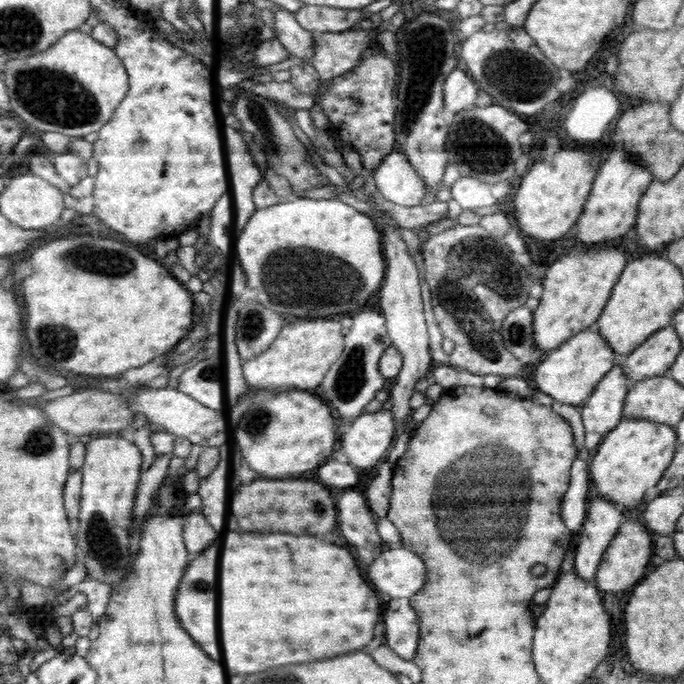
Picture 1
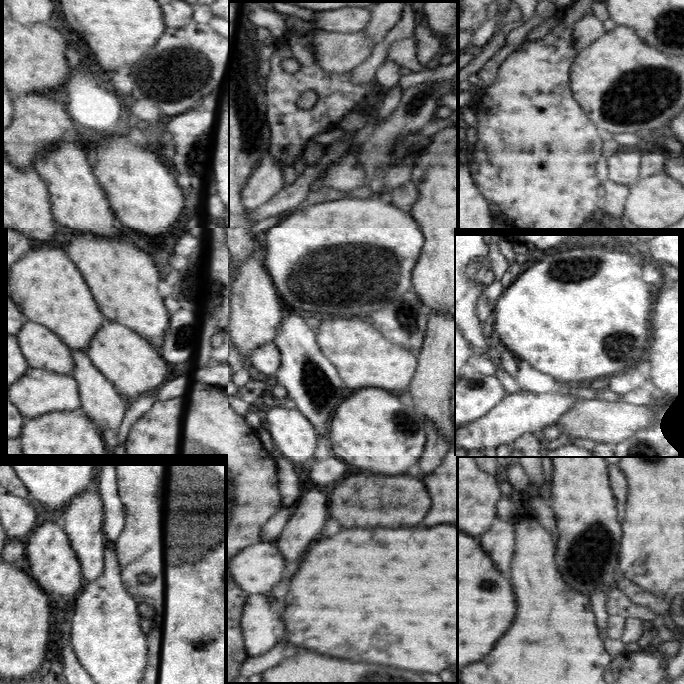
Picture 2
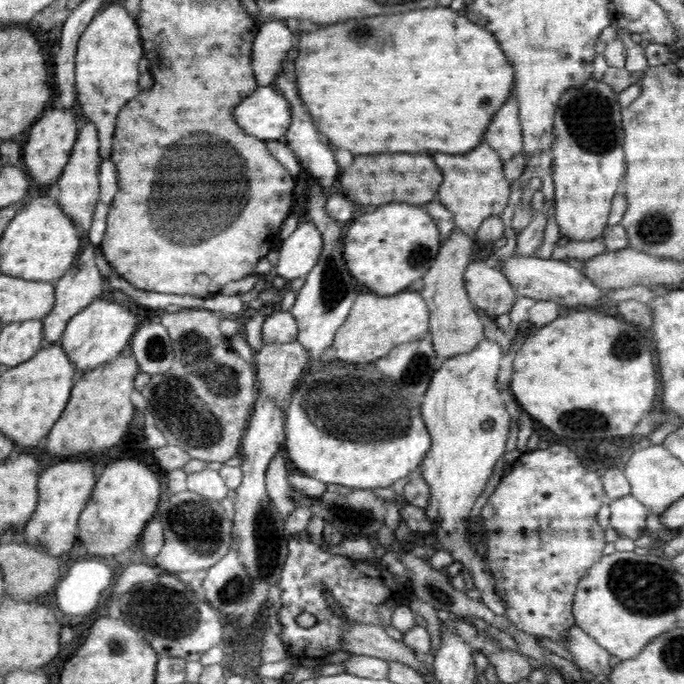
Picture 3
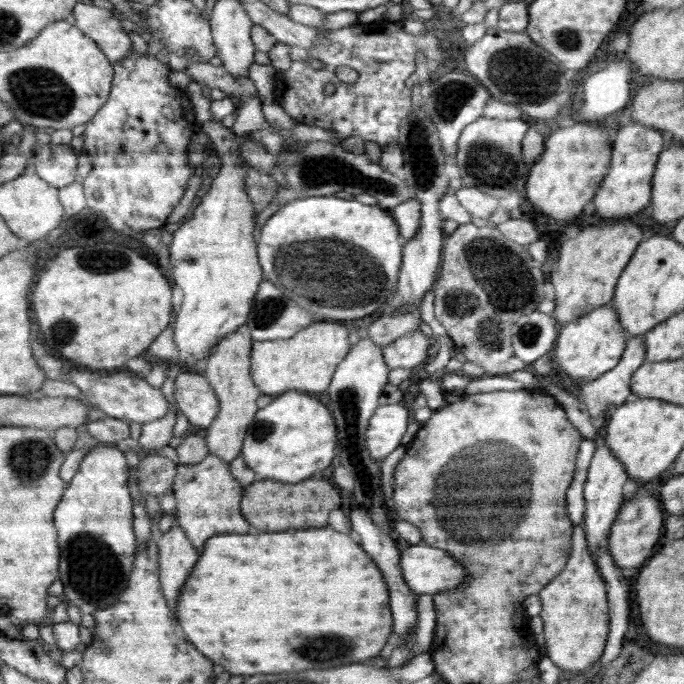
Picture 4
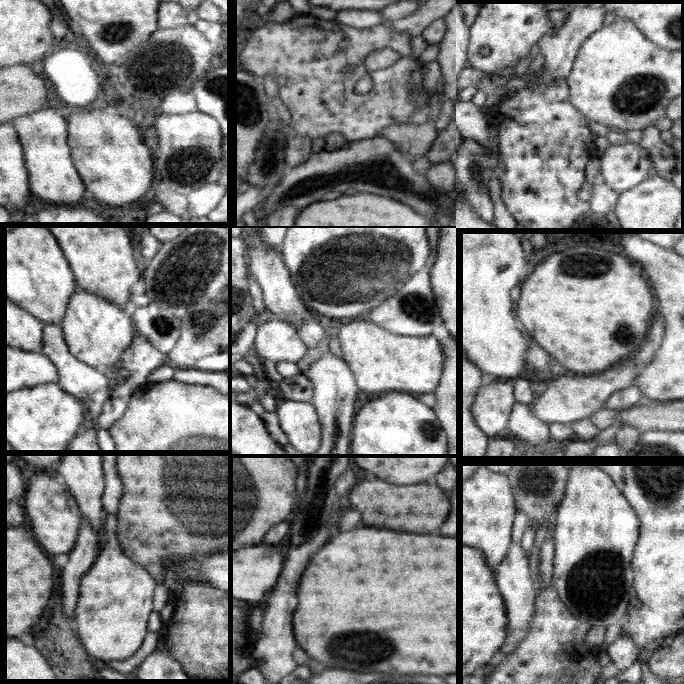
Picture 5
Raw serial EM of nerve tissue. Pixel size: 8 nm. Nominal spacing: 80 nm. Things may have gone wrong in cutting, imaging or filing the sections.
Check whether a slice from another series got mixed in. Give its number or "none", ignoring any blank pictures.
none

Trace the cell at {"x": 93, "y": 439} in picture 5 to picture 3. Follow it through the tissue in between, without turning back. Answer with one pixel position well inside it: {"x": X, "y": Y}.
{"x": 78, "y": 185}

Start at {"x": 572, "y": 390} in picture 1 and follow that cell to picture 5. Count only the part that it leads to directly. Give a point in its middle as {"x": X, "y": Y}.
{"x": 95, "y": 331}

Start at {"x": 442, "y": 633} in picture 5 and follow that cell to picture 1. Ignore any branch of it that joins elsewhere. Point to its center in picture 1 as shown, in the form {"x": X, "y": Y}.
{"x": 233, "y": 603}

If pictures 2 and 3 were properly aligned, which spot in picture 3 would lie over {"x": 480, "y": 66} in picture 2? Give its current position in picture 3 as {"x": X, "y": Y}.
{"x": 486, "y": 616}

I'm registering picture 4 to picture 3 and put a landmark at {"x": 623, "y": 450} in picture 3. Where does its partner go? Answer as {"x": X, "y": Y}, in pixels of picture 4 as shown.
{"x": 62, "y": 232}

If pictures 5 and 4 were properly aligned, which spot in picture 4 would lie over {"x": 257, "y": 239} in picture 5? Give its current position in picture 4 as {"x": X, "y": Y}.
{"x": 429, "y": 242}

